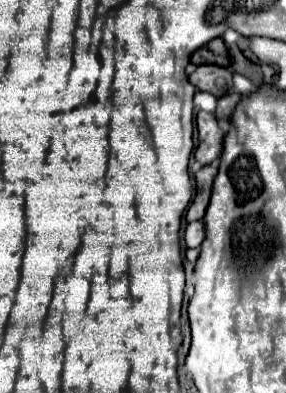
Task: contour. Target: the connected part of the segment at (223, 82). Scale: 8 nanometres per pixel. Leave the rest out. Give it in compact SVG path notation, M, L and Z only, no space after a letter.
M199 65L189 75L189 81L199 91L207 91L215 97L223 97L231 89L231 79L233 79L233 73L229 69L217 67L217 65Z

